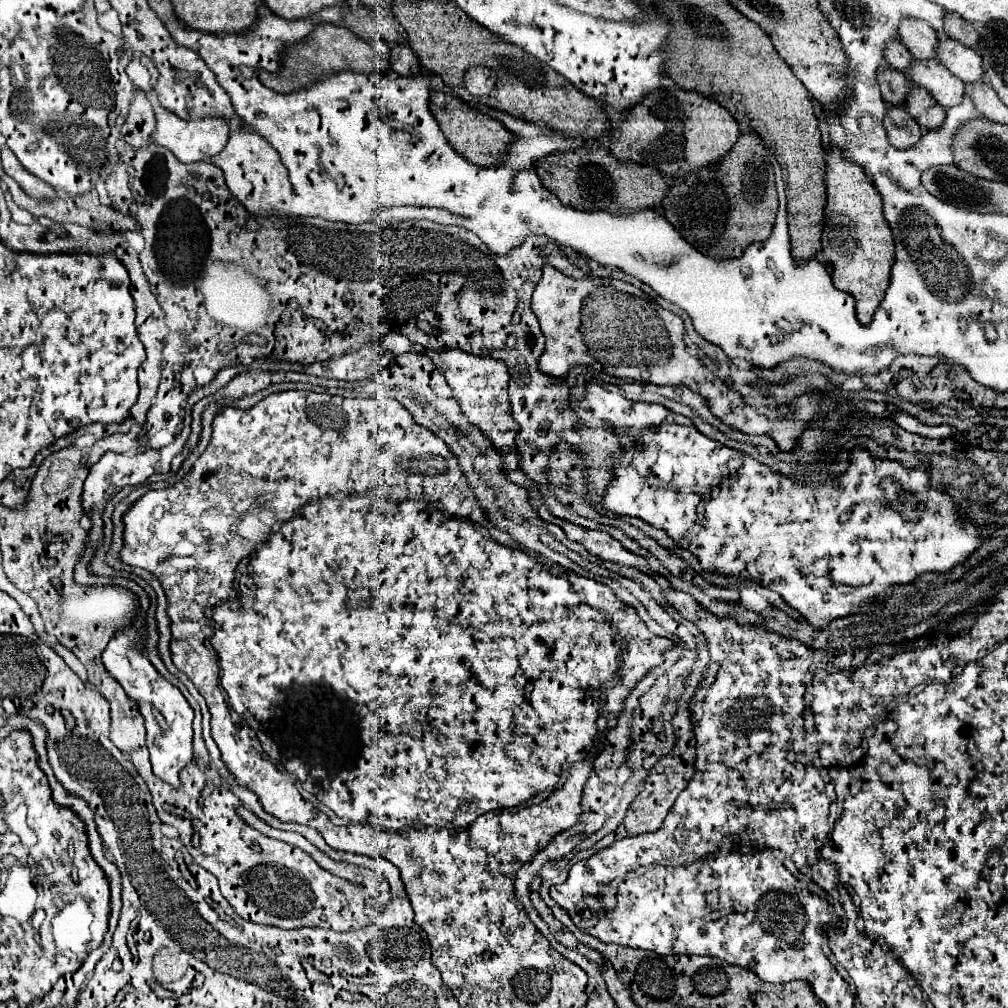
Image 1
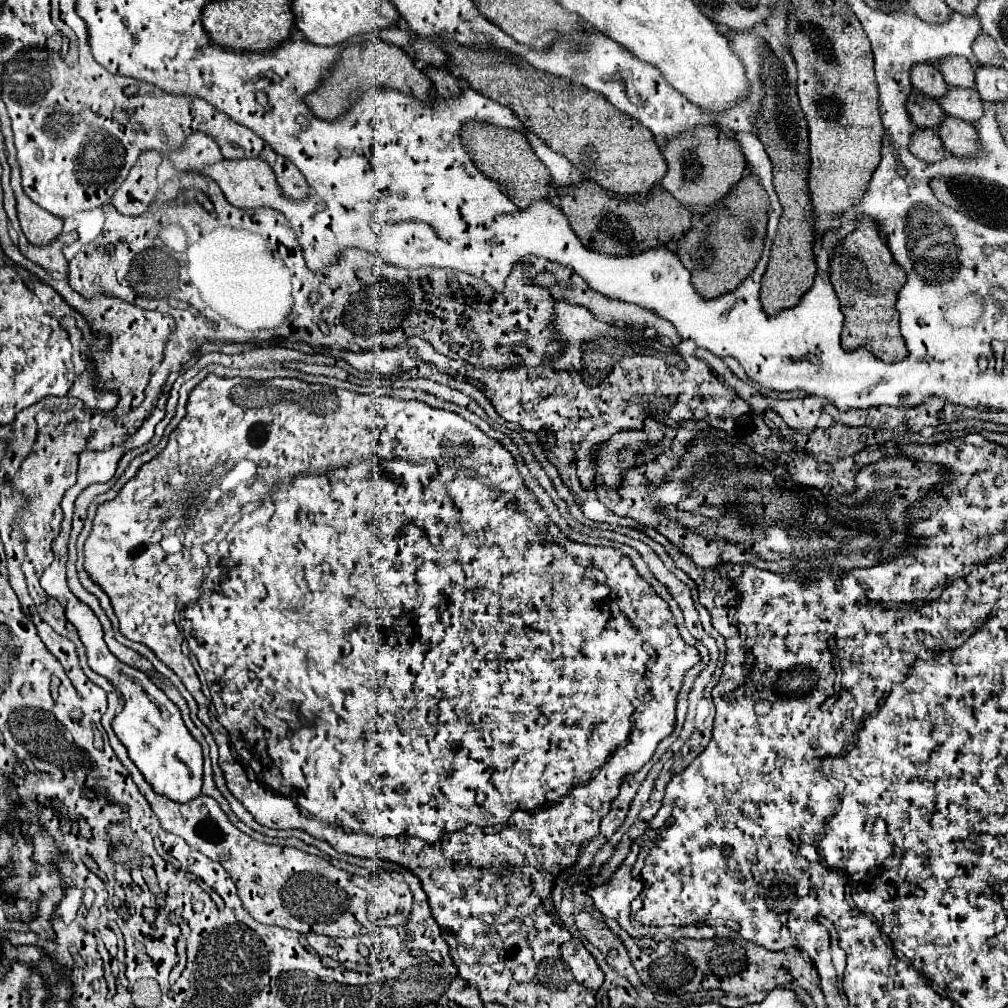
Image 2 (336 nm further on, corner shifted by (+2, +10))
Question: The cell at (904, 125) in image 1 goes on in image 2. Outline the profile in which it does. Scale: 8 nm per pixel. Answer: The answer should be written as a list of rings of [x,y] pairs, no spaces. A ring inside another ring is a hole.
[[[915,130],[909,142],[909,150],[923,162],[939,162],[947,156],[943,142],[935,130]]]

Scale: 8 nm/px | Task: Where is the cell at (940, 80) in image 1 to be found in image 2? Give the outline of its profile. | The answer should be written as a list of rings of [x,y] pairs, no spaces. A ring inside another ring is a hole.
[[[951,88],[945,98],[941,98],[941,108],[947,116],[961,118],[965,122],[977,122],[983,116],[983,102],[975,90]]]

